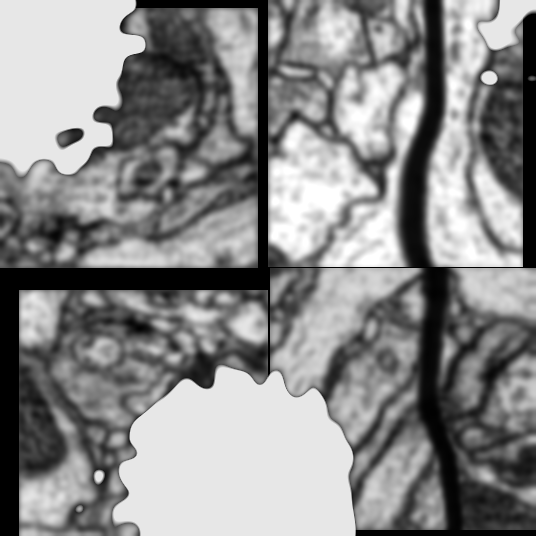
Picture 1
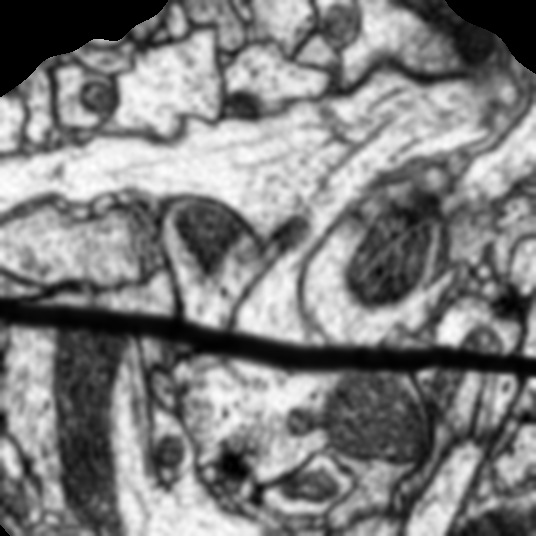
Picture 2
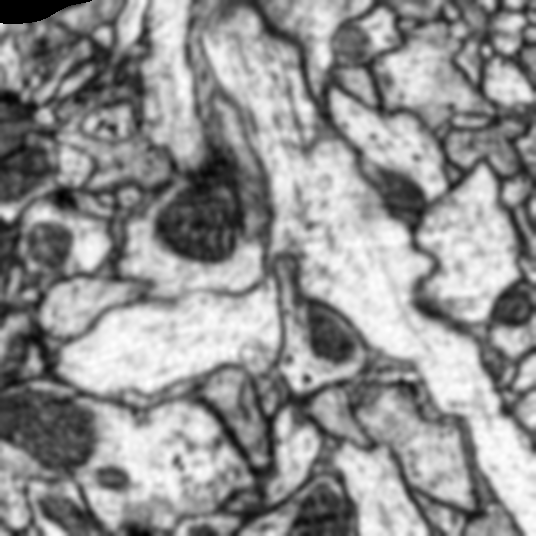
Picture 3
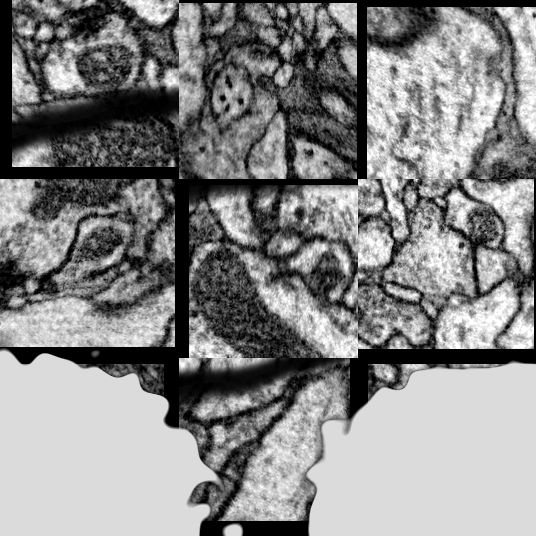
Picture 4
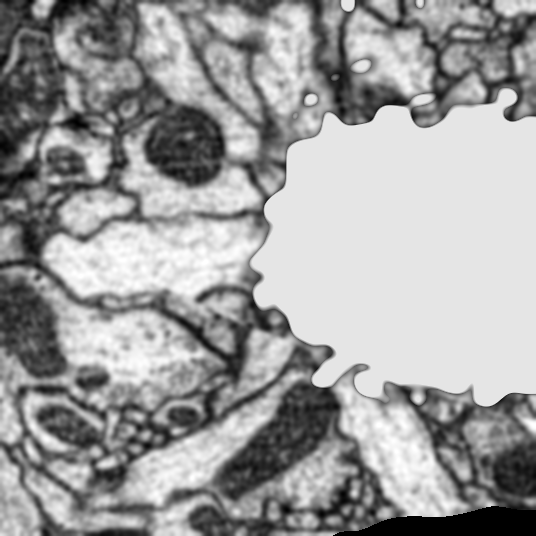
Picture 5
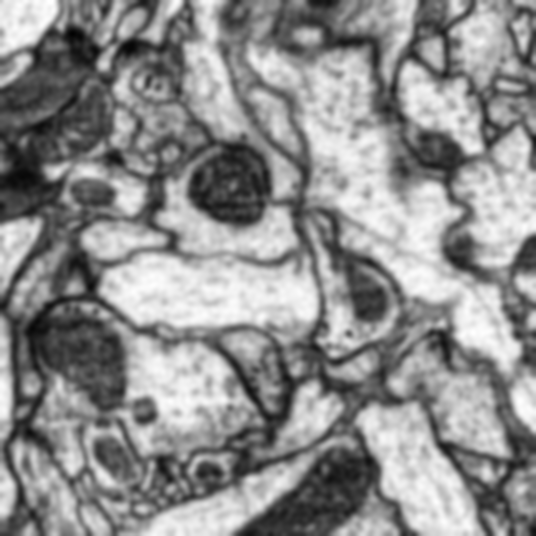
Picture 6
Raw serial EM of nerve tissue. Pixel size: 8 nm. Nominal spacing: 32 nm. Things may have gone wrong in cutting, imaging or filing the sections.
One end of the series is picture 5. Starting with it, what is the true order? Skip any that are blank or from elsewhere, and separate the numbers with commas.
5, 6, 3, 2, 4, 1

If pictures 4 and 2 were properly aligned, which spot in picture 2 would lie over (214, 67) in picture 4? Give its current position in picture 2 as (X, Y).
(528, 185)

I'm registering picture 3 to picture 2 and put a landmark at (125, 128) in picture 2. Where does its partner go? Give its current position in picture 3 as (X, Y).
(469, 321)

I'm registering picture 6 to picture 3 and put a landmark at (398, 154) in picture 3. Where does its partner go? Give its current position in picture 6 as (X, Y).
(446, 119)

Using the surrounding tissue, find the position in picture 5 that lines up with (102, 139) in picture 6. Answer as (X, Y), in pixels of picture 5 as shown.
(57, 101)

